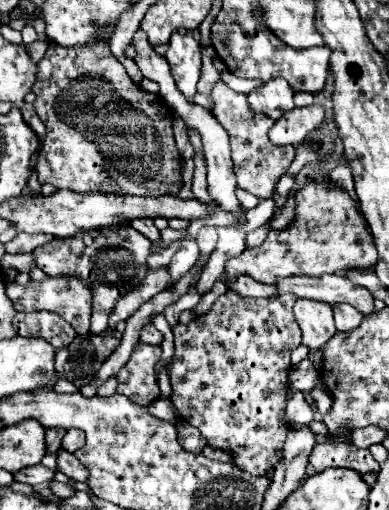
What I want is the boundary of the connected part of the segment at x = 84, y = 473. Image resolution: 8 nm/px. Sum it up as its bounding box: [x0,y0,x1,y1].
[58,452,88,482]

